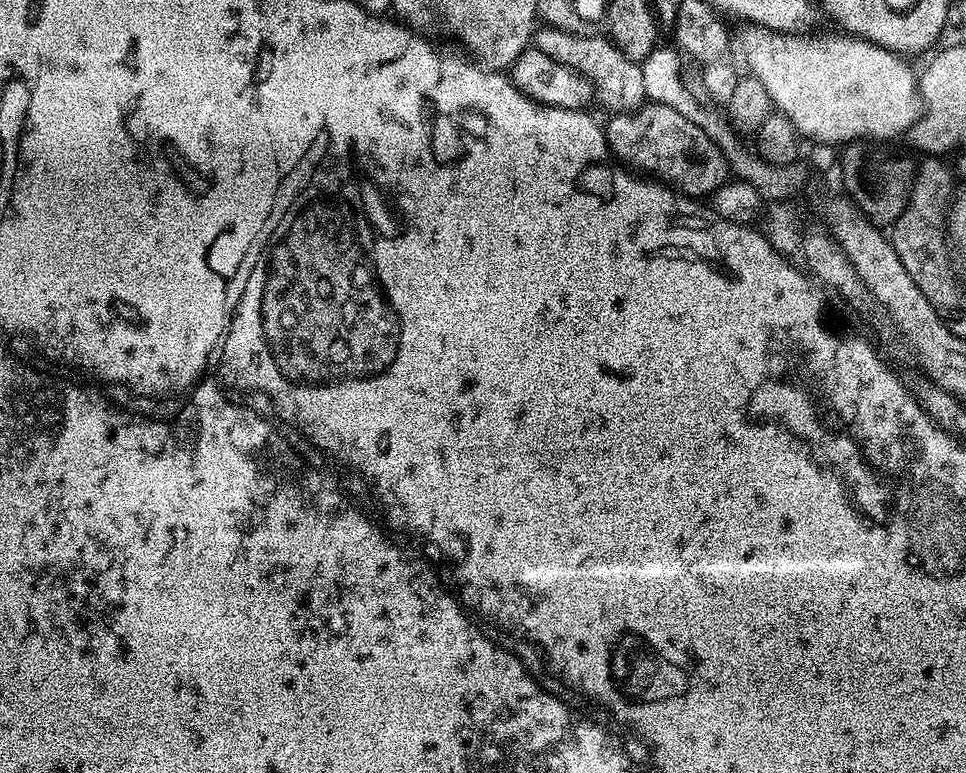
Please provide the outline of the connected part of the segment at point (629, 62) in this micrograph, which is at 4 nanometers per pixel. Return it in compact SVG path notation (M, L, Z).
M540 26L534 33L534 47L588 77L595 95L609 108L609 113L634 112L645 103L646 88L643 86L641 65L628 57L611 39L603 40L599 34L579 36L566 30Z

